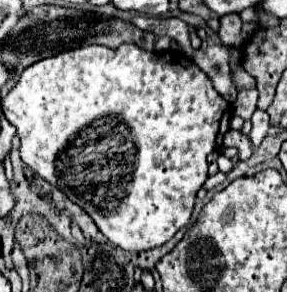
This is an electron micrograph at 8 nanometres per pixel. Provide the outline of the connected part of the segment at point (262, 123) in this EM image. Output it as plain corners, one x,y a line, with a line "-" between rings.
256,109
254,115
252,115
252,131
250,131
250,143
252,143
252,149
256,149
262,139
266,137
266,131
270,127
270,121
268,121
268,113
266,111
260,111

